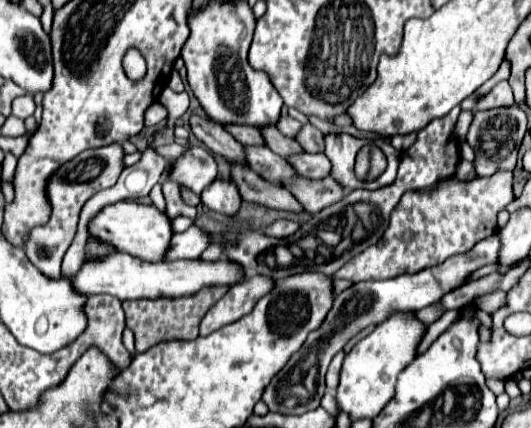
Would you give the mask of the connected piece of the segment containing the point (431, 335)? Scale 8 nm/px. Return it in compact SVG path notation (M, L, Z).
M458 310L445 312L438 320L432 323L417 348L417 355L423 353L458 317Z

